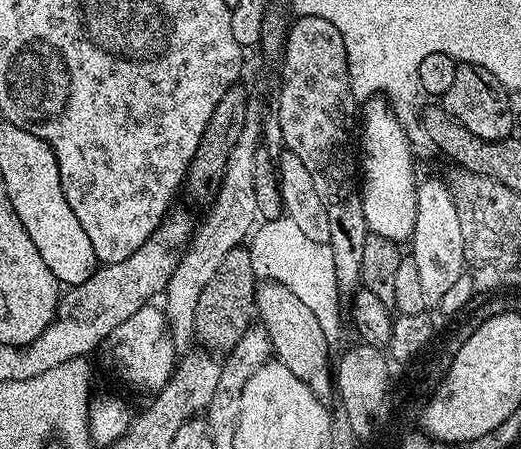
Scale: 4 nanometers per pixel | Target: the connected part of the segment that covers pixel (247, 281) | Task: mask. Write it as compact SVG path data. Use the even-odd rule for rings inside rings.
M239 247L228 251L228 255L224 255L224 263L220 263L220 267L216 267L216 275L212 275L212 279L204 286L204 291L200 291L194 320L195 338L203 346L213 350L215 354L229 354L230 350L234 349L236 343L245 335L247 329L251 328L253 321L250 320L253 318L255 320L255 288L256 276L249 248Z

